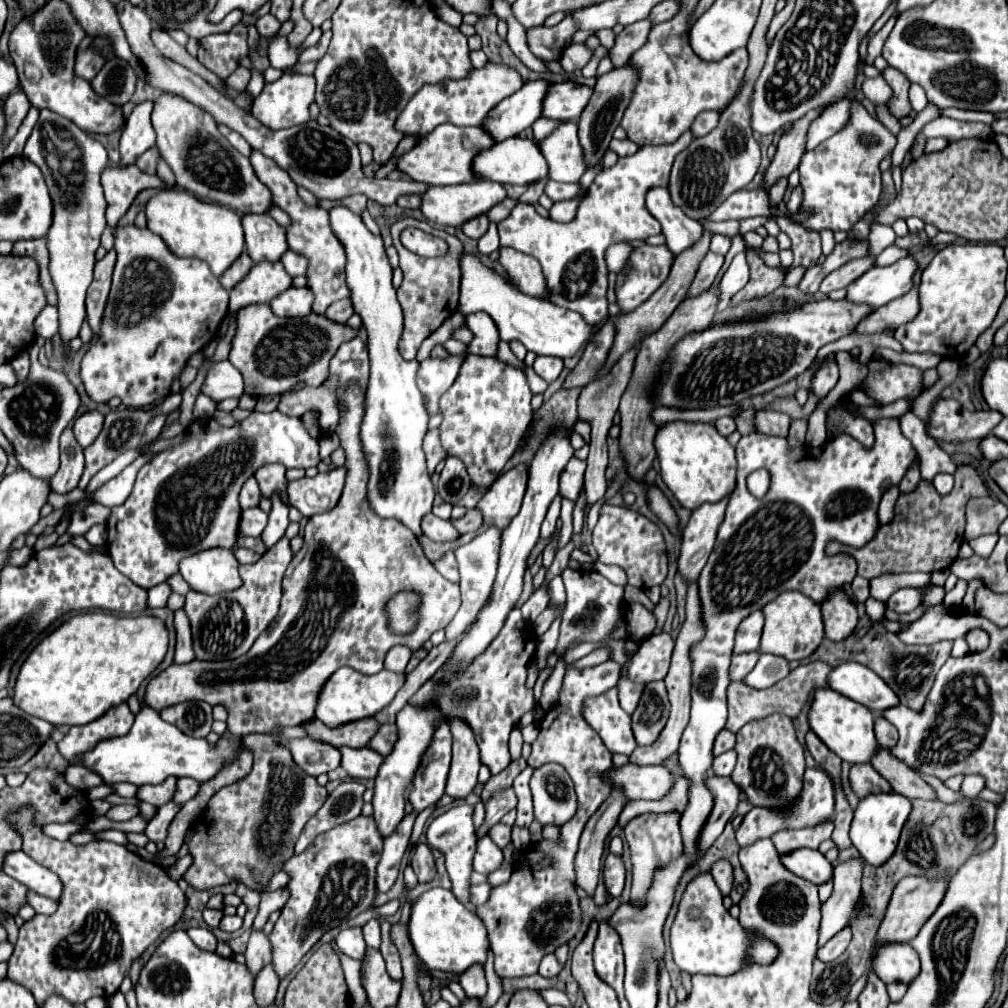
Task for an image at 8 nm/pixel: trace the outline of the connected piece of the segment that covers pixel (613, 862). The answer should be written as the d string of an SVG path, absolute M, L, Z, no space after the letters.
M609 855L605 859L605 867L603 867L603 883L607 893L611 893L611 897L619 897L625 887L625 865L621 857Z

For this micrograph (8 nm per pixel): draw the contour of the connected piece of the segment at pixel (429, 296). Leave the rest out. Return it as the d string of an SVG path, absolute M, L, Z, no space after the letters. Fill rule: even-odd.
M405 217L405 219L397 221L391 227L391 235L393 235L395 249L399 251L399 267L403 271L403 283L397 289L397 299L399 299L401 309L403 309L403 333L401 333L401 339L399 339L399 353L405 359L415 359L415 353L417 353L419 345L423 343L423 339L427 339L449 315L453 315L457 311L459 279L461 279L459 255L463 253L463 245L455 235L449 235L447 231L433 229L427 221L419 221L419 219L413 219L413 217ZM405 227L417 227L417 229L423 229L423 231L433 231L437 237L441 237L449 245L449 251L443 257L431 257L431 259L419 257L419 255L407 251L399 241L399 235Z

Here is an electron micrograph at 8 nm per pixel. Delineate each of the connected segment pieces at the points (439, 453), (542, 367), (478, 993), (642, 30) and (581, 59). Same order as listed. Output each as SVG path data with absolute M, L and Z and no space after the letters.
M440 414L429 418L428 430L425 435L425 441L423 441L423 449L425 449L425 455L427 455L429 473L433 473L435 467L437 467L437 463L447 457L447 451L441 447L441 441L439 441L438 427L441 421L442 416Z
M537 357L533 363L533 369L547 383L553 383L563 371L563 359L561 357Z
M479 965L471 967L469 971L465 971L465 973L459 977L459 983L461 983L461 987L465 989L467 997L479 997L479 999L483 999L485 993L487 993L485 973L483 973L483 969L479 969Z
M643 19L639 23L625 27L623 33L617 35L615 47L609 51L615 67L623 67L631 59L631 55L637 49L641 49L641 45L647 41L647 33L651 31L651 27L653 27L653 23L649 19Z
M575 43L563 51L559 63L565 71L573 73L577 69L583 69L587 65L587 61L591 61L591 53L593 53L593 49L589 49L585 43Z

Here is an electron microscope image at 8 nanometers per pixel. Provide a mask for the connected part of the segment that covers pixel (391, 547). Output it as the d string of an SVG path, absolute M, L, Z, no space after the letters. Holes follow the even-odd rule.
M355 385L343 393L343 409L339 411L339 423L335 433L346 454L347 483L337 507L329 513L311 517L305 525L305 545L289 563L283 577L283 599L271 629L265 637L243 657L235 661L191 661L187 665L169 665L163 673L153 677L147 685L145 703L151 709L165 709L183 701L207 701L213 707L223 705L229 713L227 727L231 735L243 737L249 733L269 733L275 725L303 725L315 717L315 701L323 681L335 673L335 669L347 665L359 673L373 675L383 669L385 653L393 645L407 645L413 651L421 649L431 633L445 629L459 609L459 585L447 581L425 557L417 537L401 521L383 519L375 515L367 501L367 461L363 461L363 445L359 445L359 425L363 419L363 397ZM413 591L421 595L421 611L417 613L417 629L407 635L397 635L389 629L389 617L385 605L395 593Z

